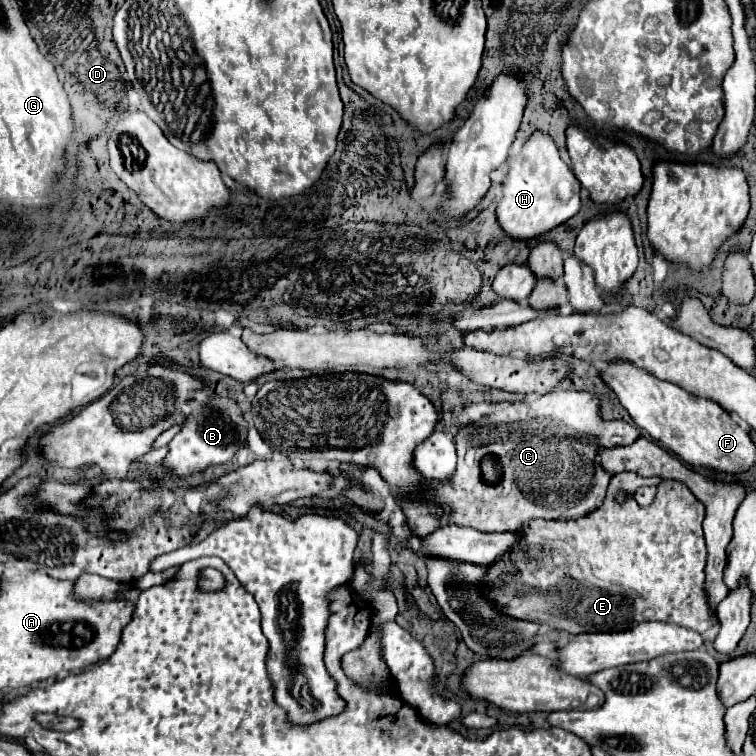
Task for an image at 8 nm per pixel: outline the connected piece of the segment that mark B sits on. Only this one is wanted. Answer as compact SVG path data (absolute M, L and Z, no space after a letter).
M210 396L206 404L196 406L192 412L184 414L180 432L166 444L168 454L160 462L160 466L176 478L186 478L192 474L200 474L210 466L228 464L236 452L246 446L246 420L244 412L236 400L226 396Z

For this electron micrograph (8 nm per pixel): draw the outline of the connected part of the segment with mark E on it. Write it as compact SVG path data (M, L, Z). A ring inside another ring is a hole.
M620 472L616 476L612 476L610 486L608 486L608 494L604 504L582 516L576 520L528 520L518 528L518 546L512 548L510 552L506 552L502 558L494 560L492 564L488 564L490 568L486 568L486 574L478 580L480 588L486 592L486 596L496 604L494 610L496 612L504 612L504 616L510 616L514 620L528 620L528 622L536 622L540 626L548 626L552 630L566 630L570 634L582 634L582 632L620 632L626 628L632 628L640 622L646 620L660 620L660 622L670 622L670 624L678 624L684 628L692 628L698 632L706 632L708 628L712 628L714 624L718 624L716 616L710 618L710 610L706 606L706 598L702 592L702 582L704 582L704 562L706 562L706 546L704 546L704 536L702 536L702 520L704 520L704 506L692 496L692 492L680 484L680 482L662 482L660 478L642 478L638 474L630 474L630 472ZM640 486L656 486L656 498L650 506L638 506L638 502L634 500L634 492ZM618 490L626 490L628 492L628 500L624 504L618 504L614 500L614 494Z

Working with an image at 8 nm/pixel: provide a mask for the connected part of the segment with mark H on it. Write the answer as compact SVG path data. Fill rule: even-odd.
M536 132L520 150L520 154L516 158L510 160L510 170L508 170L508 178L504 182L504 194L502 200L496 208L496 218L498 224L502 228L502 232L512 238L512 240L534 240L546 232L550 232L552 228L564 224L566 220L570 220L572 216L576 216L580 212L580 182L574 178L574 174L568 170L566 162L560 156L560 150L556 148L554 140L548 134L540 134Z

